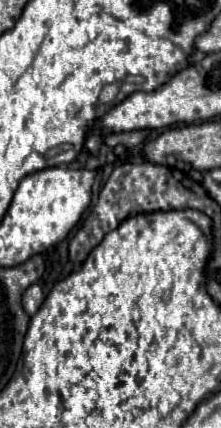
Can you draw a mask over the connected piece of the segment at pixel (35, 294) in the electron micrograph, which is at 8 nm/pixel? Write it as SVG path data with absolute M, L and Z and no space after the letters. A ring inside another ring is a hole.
M32 284L32 286L24 292L24 296L22 296L22 306L24 306L24 310L32 316L32 314L40 308L42 300L44 300L42 288L40 288L38 284Z

